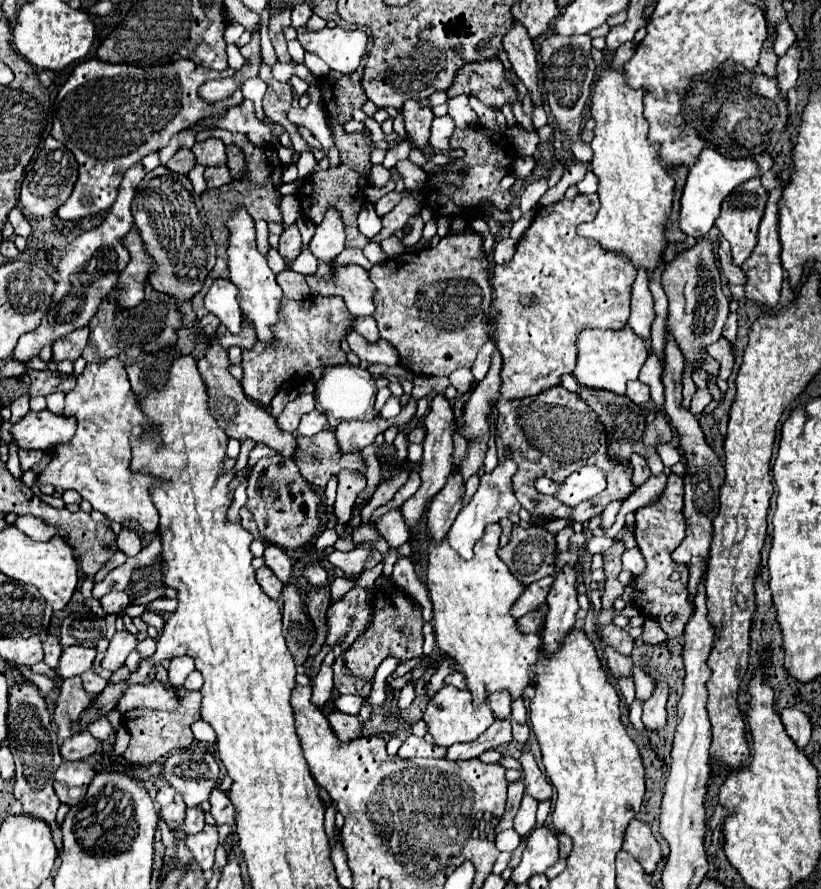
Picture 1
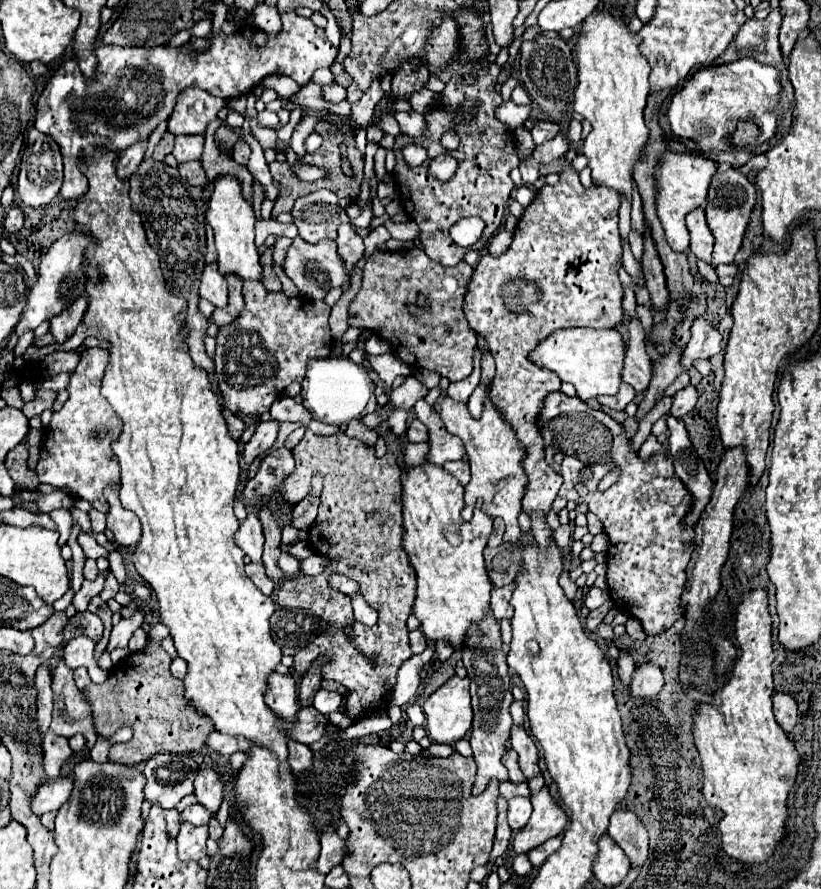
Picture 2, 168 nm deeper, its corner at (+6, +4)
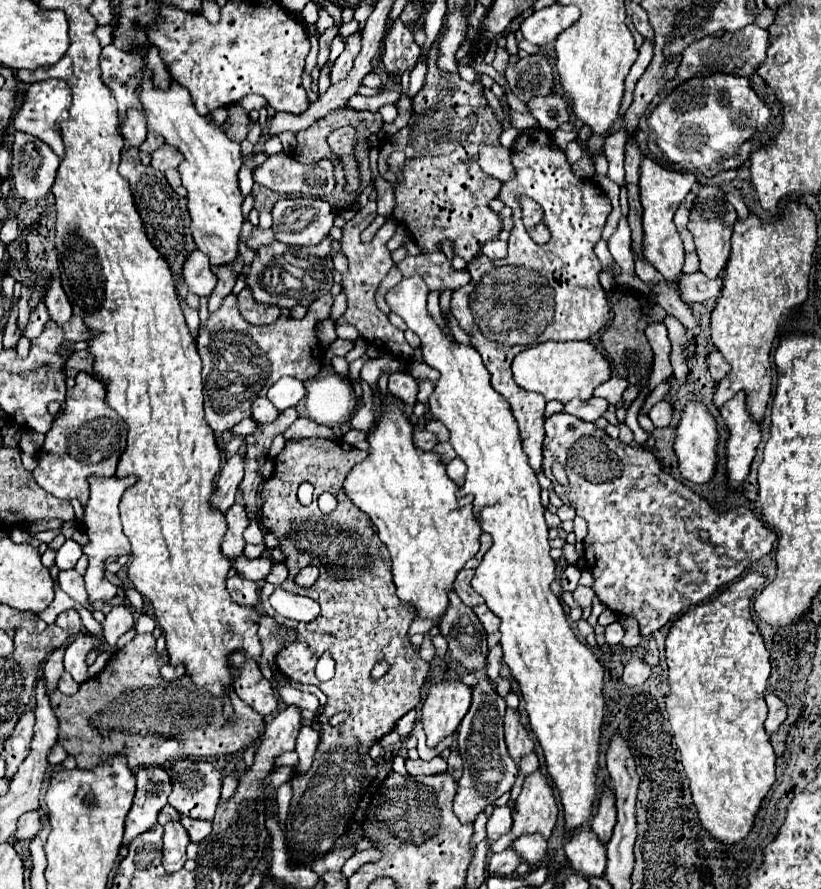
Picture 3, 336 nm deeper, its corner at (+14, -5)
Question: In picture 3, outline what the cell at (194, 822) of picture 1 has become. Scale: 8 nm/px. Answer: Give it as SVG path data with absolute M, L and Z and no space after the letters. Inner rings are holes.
M180 817L180 823L188 831L188 837L192 843L200 843L210 833L210 827L212 827L210 821L198 821L198 819L190 819L190 817Z

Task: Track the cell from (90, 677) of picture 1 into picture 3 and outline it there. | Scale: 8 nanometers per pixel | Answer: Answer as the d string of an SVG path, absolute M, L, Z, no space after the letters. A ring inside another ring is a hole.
M64 671L62 677L60 677L60 681L58 681L58 689L60 689L62 693L70 695L70 693L76 693L76 691L78 691L78 683L74 683L74 679Z

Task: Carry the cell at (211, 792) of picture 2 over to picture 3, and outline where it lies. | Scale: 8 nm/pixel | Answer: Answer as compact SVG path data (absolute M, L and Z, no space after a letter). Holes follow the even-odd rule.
M176 759L170 767L170 771L174 771L174 783L172 783L172 791L168 795L168 803L186 817L192 819L206 819L212 821L214 819L214 811L220 799L220 783L222 783L222 773L208 761L188 761L188 759Z

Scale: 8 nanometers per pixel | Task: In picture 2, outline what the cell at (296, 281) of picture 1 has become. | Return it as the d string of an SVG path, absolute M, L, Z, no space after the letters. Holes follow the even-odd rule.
M282 236L282 237L279 237L273 245L274 261L278 262L281 266L284 263L287 250L290 247L291 243L292 243L292 240L290 238Z

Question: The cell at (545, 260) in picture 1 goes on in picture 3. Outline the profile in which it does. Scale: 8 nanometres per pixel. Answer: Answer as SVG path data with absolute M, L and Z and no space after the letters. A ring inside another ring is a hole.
M540 127L526 129L518 135L512 145L510 163L514 167L514 179L502 181L498 193L498 199L512 209L514 219L508 239L508 255L504 259L486 259L484 255L478 255L468 263L470 283L452 293L450 309L460 321L460 327L470 335L472 347L480 353L490 371L492 387L510 403L528 461L534 471L540 471L546 401L542 395L528 393L514 383L510 363L524 347L510 345L578 341L588 339L606 327L610 321L610 307L598 281L602 263L594 253L594 245L600 241L612 205L604 195L604 189L598 189L596 181L574 175L566 153L554 143L552 135ZM518 195L528 195L542 205L542 223L552 235L546 245L536 245L524 229Z

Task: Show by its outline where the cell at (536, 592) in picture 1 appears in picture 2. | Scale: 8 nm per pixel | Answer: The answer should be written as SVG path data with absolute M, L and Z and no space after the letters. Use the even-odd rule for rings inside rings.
M508 584L508 586L502 586L502 588L496 588L496 590L494 590L492 600L490 600L490 608L492 608L496 620L512 618L510 598L512 598L512 592L514 592L514 590L516 590L516 584Z

